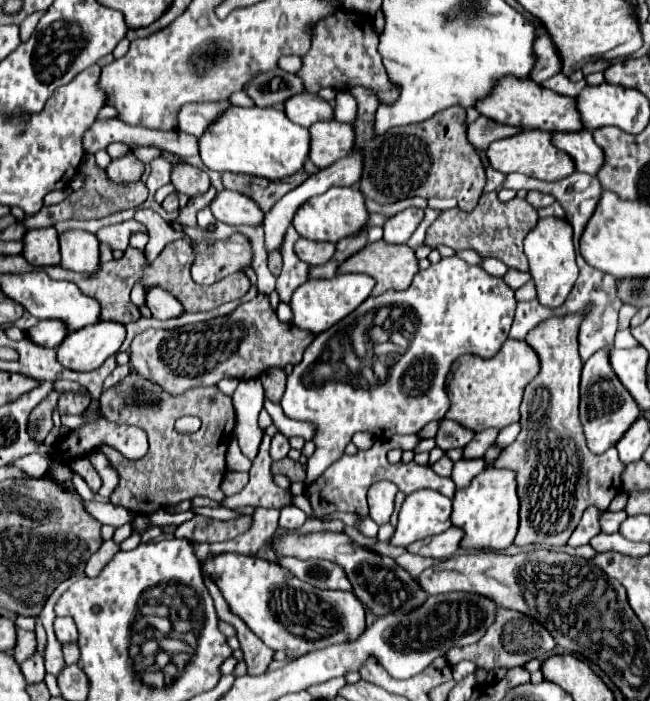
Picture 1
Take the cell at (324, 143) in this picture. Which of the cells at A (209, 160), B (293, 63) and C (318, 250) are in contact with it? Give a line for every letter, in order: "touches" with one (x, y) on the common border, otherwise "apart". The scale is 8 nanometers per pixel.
A: touches (309, 143)
B: apart
C: apart

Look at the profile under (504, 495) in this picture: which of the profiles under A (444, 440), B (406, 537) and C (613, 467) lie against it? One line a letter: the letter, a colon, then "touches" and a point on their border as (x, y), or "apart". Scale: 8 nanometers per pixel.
A: apart
B: touches (451, 512)
C: touches (516, 494)

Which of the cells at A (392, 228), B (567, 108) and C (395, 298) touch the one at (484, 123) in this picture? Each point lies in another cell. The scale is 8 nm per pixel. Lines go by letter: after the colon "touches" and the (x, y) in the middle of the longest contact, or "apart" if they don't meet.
A: apart
B: touches (501, 122)
C: apart

